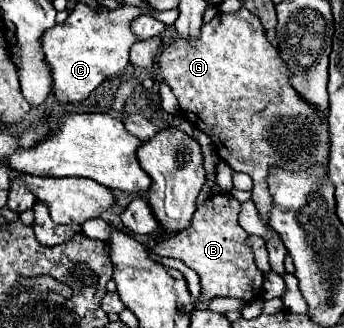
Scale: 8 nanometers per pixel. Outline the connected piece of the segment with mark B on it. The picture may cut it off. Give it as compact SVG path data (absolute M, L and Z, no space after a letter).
M213 194L201 204L191 220L189 232L179 232L175 236L159 242L153 252L159 256L169 256L181 260L185 266L193 268L201 278L201 298L195 302L197 310L207 308L207 302L217 296L231 296L241 300L255 300L261 296L263 272L255 266L253 252L247 246L247 232L237 224L239 202L229 194Z

